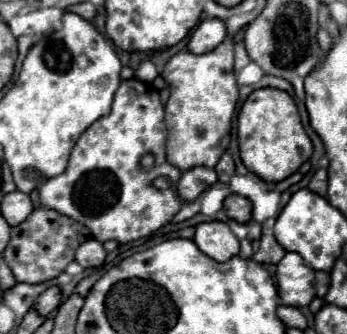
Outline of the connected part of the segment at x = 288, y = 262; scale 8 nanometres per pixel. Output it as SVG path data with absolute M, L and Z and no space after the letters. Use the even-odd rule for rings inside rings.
M286 252L276 270L278 294L286 306L308 306L316 296L314 270L296 252Z

